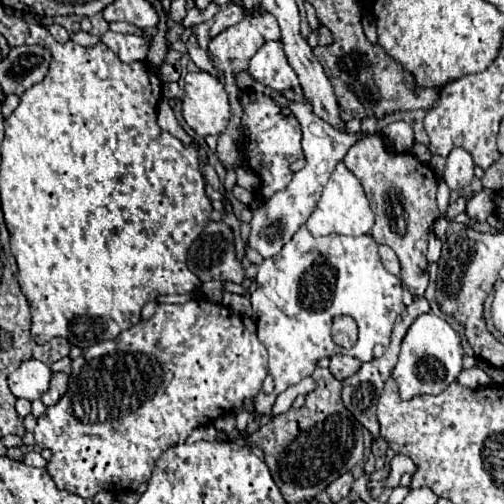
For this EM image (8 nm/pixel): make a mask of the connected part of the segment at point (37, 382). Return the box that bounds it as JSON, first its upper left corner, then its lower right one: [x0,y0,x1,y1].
[9,359,51,401]

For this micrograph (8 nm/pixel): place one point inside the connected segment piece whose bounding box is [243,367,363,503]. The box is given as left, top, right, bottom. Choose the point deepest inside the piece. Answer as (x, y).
(306, 449)

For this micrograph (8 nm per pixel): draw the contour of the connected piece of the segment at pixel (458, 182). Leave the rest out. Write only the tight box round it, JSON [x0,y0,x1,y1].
[443,147,475,193]

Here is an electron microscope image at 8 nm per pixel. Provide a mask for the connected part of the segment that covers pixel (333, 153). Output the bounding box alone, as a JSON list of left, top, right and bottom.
[247,101,355,259]

